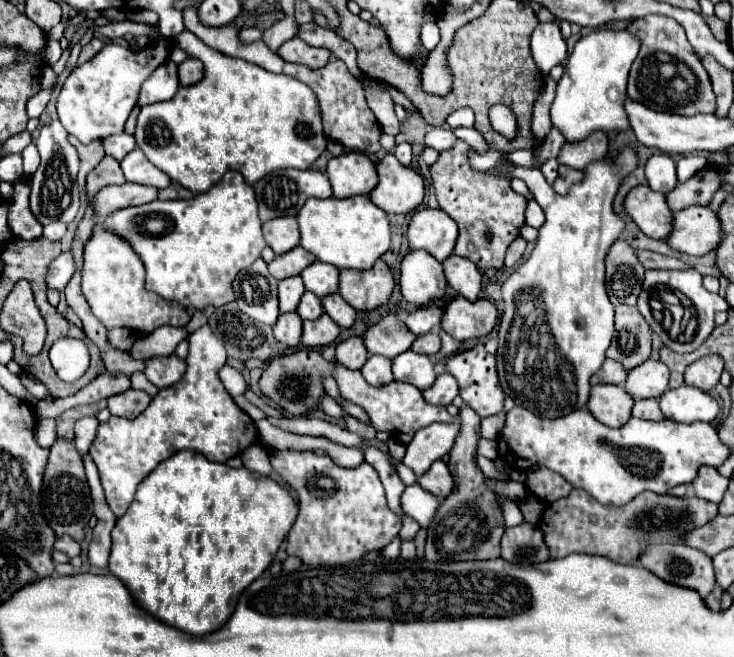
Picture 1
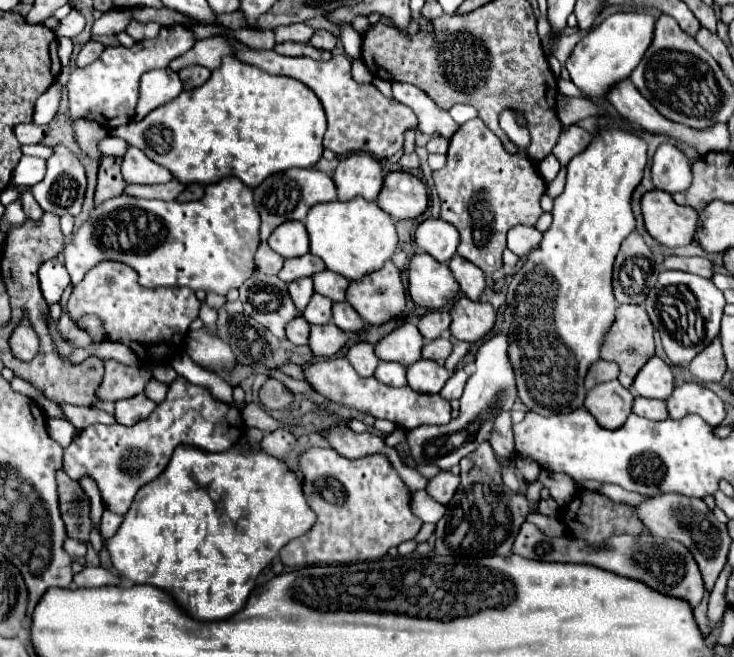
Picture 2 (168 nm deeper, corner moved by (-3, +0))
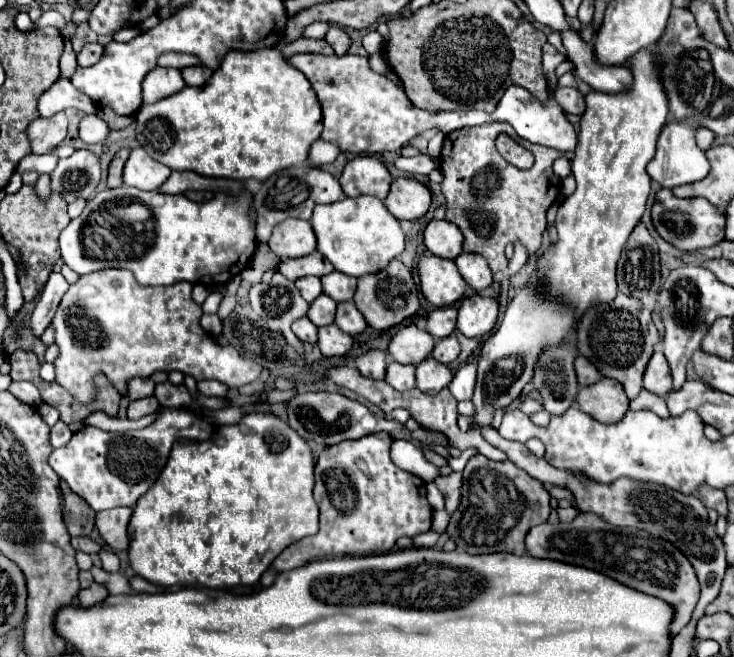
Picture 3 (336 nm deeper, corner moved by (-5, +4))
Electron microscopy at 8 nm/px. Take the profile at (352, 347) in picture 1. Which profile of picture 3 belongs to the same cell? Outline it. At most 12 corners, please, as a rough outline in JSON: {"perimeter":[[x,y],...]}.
{"perimeter":[[382,350],[358,356],[354,364],[360,374],[380,380],[386,374]]}

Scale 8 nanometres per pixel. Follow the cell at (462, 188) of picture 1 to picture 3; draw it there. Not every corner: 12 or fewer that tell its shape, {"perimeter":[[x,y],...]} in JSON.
{"perimeter":[[508,122],[454,130],[440,156],[446,220],[492,272],[506,244],[540,250],[562,154],[518,140],[496,150]]}

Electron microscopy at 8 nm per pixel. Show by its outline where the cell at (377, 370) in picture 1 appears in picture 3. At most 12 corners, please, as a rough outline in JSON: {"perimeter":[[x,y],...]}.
{"perimeter":[[390,362],[386,382],[396,390],[416,386],[414,366]]}

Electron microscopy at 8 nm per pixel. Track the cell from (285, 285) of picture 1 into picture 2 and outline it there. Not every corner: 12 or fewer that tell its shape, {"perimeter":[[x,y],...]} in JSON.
{"perimeter":[[312,278],[288,284],[298,310],[304,310],[314,294]]}

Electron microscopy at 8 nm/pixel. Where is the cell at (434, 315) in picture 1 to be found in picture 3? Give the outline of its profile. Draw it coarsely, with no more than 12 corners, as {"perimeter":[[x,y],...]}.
{"perimeter":[[436,308],[426,330],[434,340],[456,330],[456,308]]}

